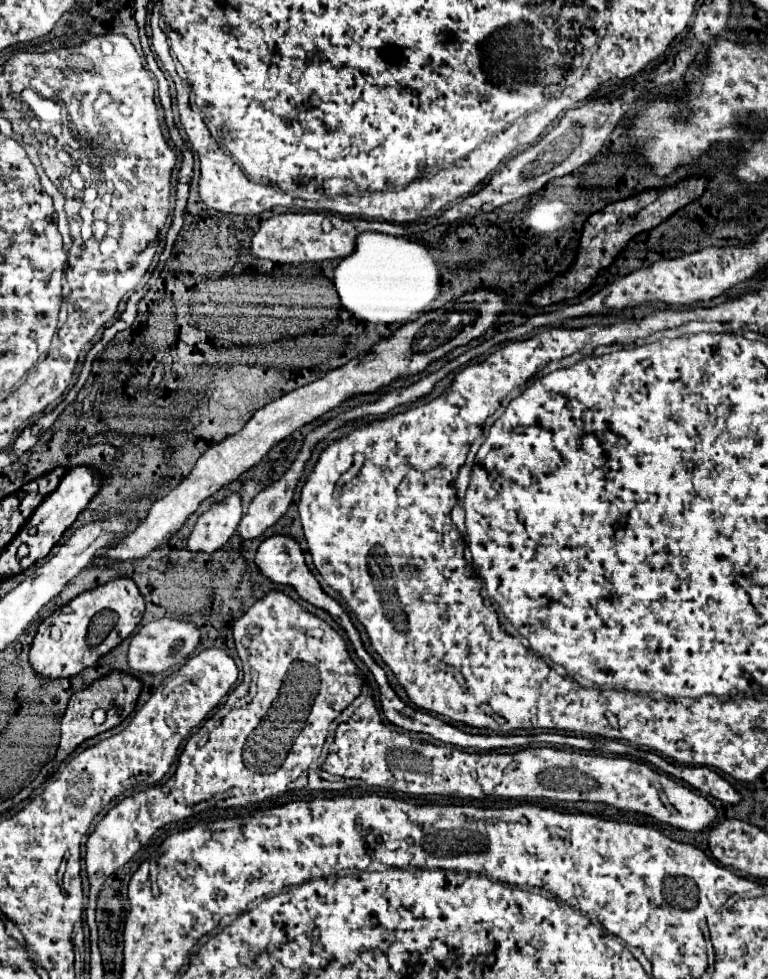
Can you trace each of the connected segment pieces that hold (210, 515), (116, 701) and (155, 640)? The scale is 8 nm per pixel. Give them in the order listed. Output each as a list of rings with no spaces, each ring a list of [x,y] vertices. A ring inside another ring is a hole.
[[[232,494],[224,502],[216,502],[208,512],[204,512],[188,542],[186,550],[188,552],[216,552],[220,550],[228,538],[236,532],[236,526],[242,518],[242,506],[240,506],[240,496]]]
[[[112,672],[110,676],[106,678],[100,678],[96,684],[90,684],[86,690],[80,690],[76,692],[70,702],[68,702],[68,708],[66,708],[66,714],[62,718],[62,740],[60,740],[60,746],[58,746],[58,754],[56,754],[56,760],[62,762],[66,756],[70,756],[78,744],[106,732],[106,730],[112,730],[116,728],[136,706],[136,700],[138,700],[138,694],[142,690],[142,682],[134,676],[128,676],[128,674],[122,674],[122,672]],[[96,708],[102,708],[106,710],[106,720],[104,724],[94,724],[92,722],[92,712]]]
[[[162,618],[162,620],[152,620],[146,626],[142,626],[130,640],[128,648],[128,664],[136,672],[144,674],[160,674],[170,668],[182,666],[192,652],[196,650],[200,642],[200,632],[194,624],[182,622],[182,620],[172,620],[172,618]]]

